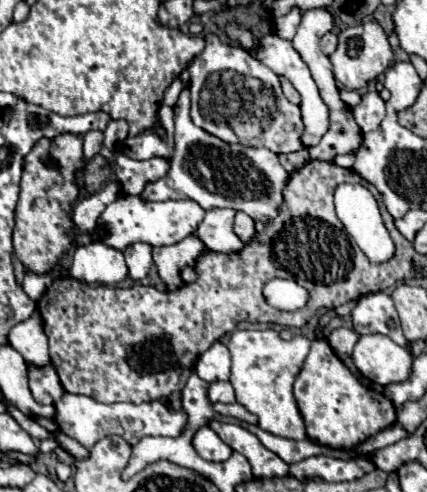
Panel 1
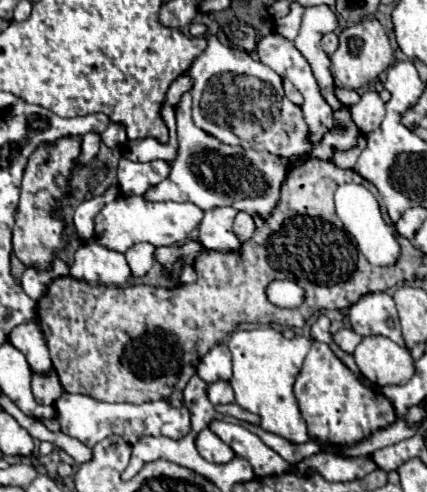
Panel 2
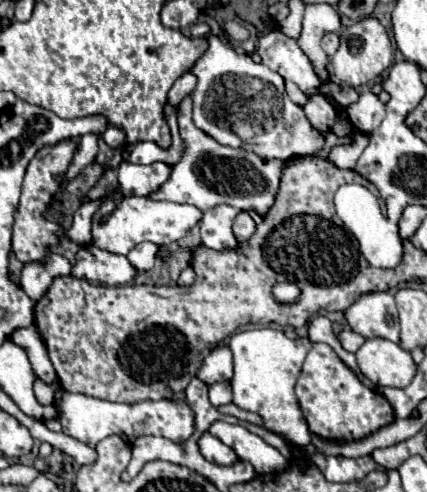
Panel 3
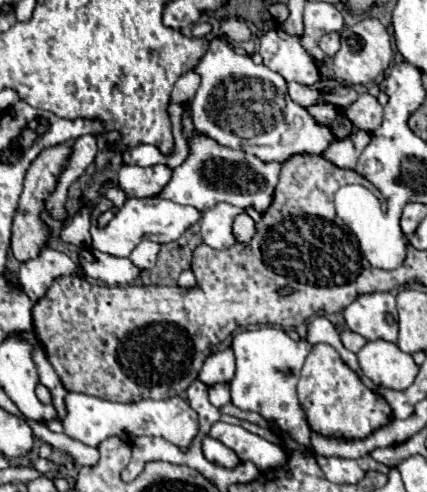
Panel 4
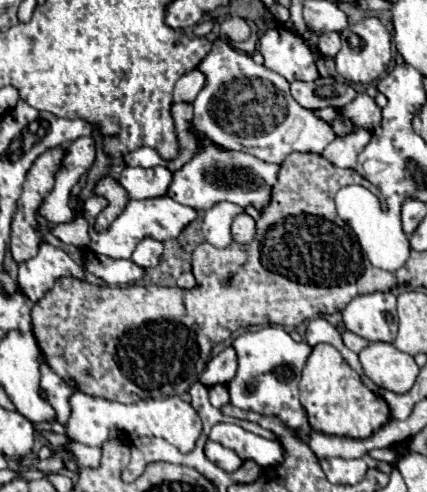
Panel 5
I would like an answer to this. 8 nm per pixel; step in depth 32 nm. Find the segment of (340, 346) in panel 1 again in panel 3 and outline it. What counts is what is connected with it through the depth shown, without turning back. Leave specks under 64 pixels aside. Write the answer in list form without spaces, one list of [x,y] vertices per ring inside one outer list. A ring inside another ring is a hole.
[[[342,330],[342,332],[338,334],[338,340],[340,340],[342,348],[348,350],[348,352],[356,352],[356,350],[360,348],[360,344],[364,342],[364,338],[362,338],[360,334],[352,332],[352,330]]]

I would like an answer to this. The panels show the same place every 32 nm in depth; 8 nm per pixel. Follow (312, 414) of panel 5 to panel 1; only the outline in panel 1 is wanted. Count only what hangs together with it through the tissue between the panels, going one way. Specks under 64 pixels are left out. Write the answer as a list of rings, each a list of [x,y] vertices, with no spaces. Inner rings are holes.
[[[326,340],[312,342],[310,354],[294,382],[294,398],[306,424],[306,436],[334,450],[352,450],[396,422],[394,404],[384,394],[362,386]]]

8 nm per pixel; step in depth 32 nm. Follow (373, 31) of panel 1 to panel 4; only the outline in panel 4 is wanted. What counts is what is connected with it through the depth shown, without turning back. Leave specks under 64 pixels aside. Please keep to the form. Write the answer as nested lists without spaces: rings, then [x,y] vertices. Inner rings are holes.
[[[364,18],[360,22],[356,22],[354,26],[344,28],[340,32],[340,38],[342,38],[342,46],[336,52],[336,56],[332,58],[332,64],[334,64],[334,74],[348,86],[374,82],[390,66],[392,42],[390,42],[386,28],[382,26],[382,22],[378,18]]]

